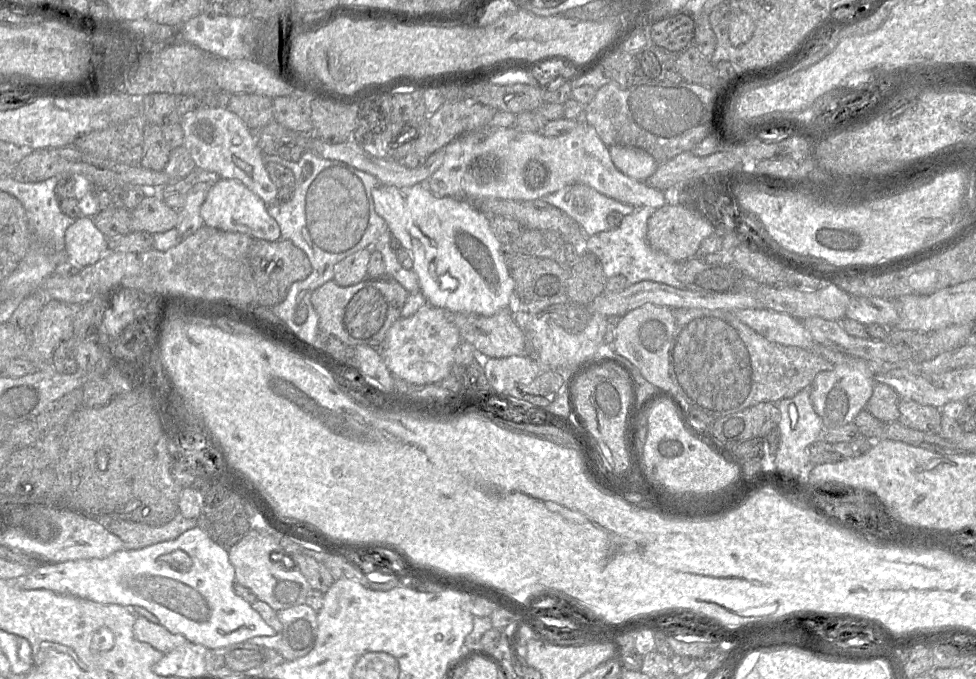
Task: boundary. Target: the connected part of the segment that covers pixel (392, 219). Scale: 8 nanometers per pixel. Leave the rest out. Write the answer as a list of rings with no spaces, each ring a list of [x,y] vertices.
[[[381,184],[372,190],[375,211],[387,223],[402,247],[413,257],[412,270],[417,274],[420,292],[426,303],[440,307],[450,314],[478,314],[492,316],[508,308],[515,282],[507,261],[500,253],[501,242],[494,234],[489,217],[474,208],[468,200],[438,196],[425,184],[395,187]]]

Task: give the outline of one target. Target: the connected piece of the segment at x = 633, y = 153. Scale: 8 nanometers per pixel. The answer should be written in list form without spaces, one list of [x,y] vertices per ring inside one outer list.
[[[616,145],[610,146],[609,151],[615,167],[637,181],[646,181],[658,167],[658,162],[640,148]]]

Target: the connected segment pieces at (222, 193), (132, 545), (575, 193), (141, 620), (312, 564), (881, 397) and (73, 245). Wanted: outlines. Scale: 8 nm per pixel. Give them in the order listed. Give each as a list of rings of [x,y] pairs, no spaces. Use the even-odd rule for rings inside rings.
[[[218,178],[210,185],[206,198],[200,208],[204,226],[225,232],[238,232],[252,239],[277,241],[281,239],[277,222],[267,213],[263,200],[241,182]]]
[[[180,513],[162,526],[150,526],[118,517],[99,517],[97,519],[105,529],[119,537],[125,549],[128,550],[141,549],[176,539],[187,530],[197,526],[197,519],[187,519]]]
[[[572,184],[547,194],[546,203],[560,209],[579,224],[586,236],[612,229],[607,221],[610,213],[628,215],[635,207],[609,198],[584,184]]]
[[[143,616],[136,617],[134,636],[138,641],[148,643],[164,654],[167,654],[188,642],[184,636],[173,634],[162,625],[152,623]]]
[[[272,554],[271,559],[280,565],[284,565],[287,570],[292,570],[292,567],[296,566],[312,589],[326,593],[336,581],[325,565],[314,558],[300,554],[286,554],[288,558],[283,558],[281,554]]]
[[[875,383],[865,409],[883,423],[892,423],[900,417],[900,400],[900,396],[892,387],[884,383]]]
[[[81,215],[66,229],[65,249],[68,261],[86,267],[108,252],[107,237],[96,227],[93,217]]]

